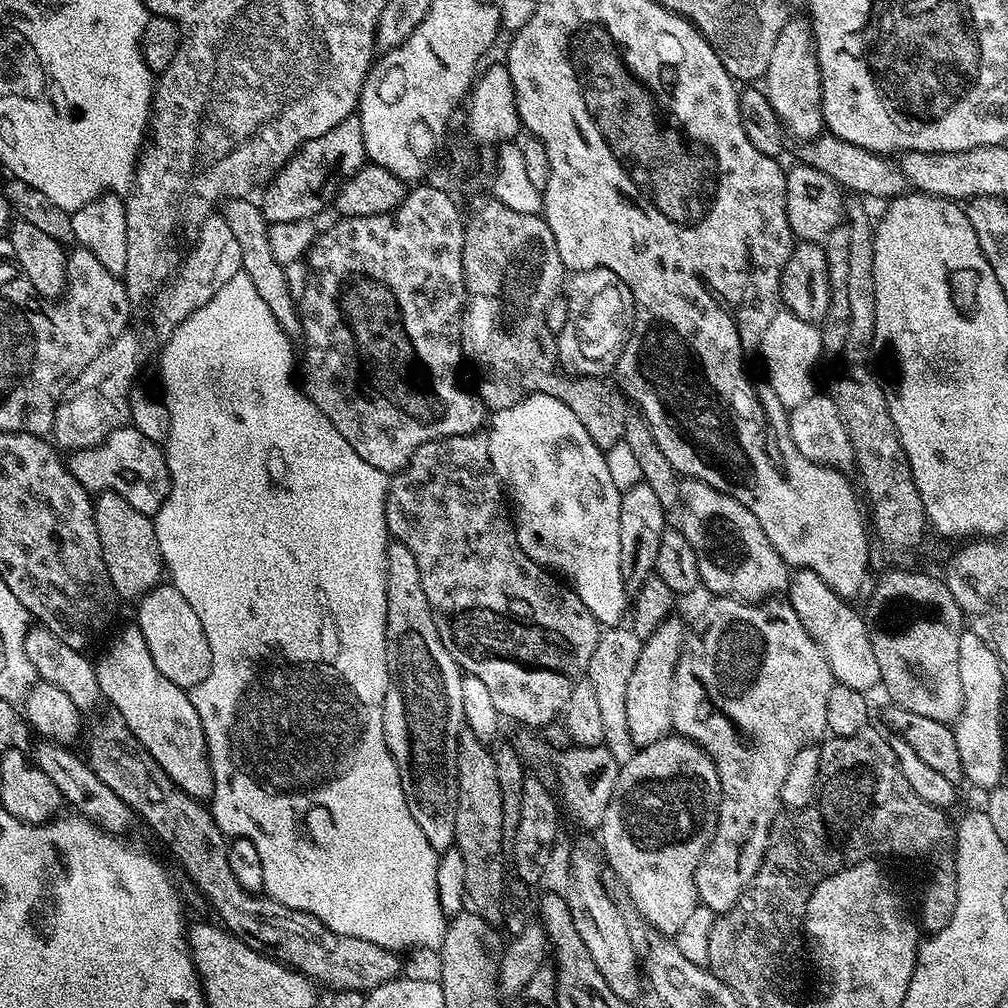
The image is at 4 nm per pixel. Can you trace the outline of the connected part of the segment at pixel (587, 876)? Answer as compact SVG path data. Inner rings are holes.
M576 848L568 860L566 899L570 918L574 918L574 930L578 930L582 942L586 942L586 950L590 958L594 958L594 966L598 966L602 978L606 978L606 986L610 986L610 990L614 990L618 998L636 1002L640 996L640 980L642 984L638 957L630 942L620 907L614 902L609 885L604 885L605 865L597 853L596 856L588 848Z

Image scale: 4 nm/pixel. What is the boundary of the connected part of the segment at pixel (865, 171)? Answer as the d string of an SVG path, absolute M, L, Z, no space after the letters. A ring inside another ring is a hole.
M821 134L805 143L799 159L805 164L814 166L814 170L822 170L841 189L861 192L864 196L877 196L881 202L887 202L909 191L910 183L899 163L879 152L868 152L862 146L854 146L842 138L831 134Z

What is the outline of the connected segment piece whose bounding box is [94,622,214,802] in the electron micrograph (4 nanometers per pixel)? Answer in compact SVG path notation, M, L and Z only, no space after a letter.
M134 622L118 627L94 663L101 697L111 703L162 770L196 800L211 799L214 782L201 719L191 695L158 670L141 628Z

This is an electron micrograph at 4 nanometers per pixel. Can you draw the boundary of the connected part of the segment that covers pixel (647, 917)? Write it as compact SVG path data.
M669 734L663 736L661 740L654 742L650 746L637 748L634 758L630 758L630 762L626 762L620 766L618 782L614 782L614 794L610 798L610 806L606 806L606 814L602 818L598 829L600 844L604 847L602 856L606 861L607 867L611 869L611 871L612 868L616 871L615 879L623 884L624 889L628 891L628 896L632 900L632 907L635 908L638 914L642 914L644 921L650 926L654 926L663 936L669 938L675 937L676 933L682 930L682 926L686 926L686 921L689 920L690 914L694 914L694 910L698 906L698 890L694 882L694 874L698 870L698 862L703 858L704 852L708 848L708 843L712 841L712 835L716 832L716 823L718 822L719 813L720 779L718 778L716 763L702 746L695 744L695 742L688 740L684 736Z

